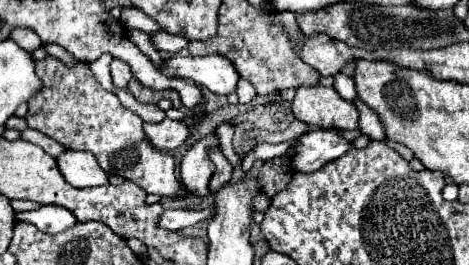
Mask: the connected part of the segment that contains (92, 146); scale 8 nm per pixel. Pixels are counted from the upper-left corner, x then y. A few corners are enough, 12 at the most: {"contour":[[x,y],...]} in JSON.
{"contour":[[36,61],[26,123],[108,175],[178,193],[174,157],[86,63]]}

